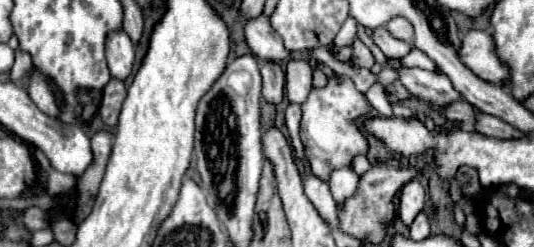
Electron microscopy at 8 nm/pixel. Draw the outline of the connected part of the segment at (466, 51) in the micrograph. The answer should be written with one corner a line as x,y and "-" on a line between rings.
469,30
461,38
461,62
473,70
481,80
487,80
491,84
501,84
509,74
507,68
499,62
495,56
493,38
489,32
483,30

